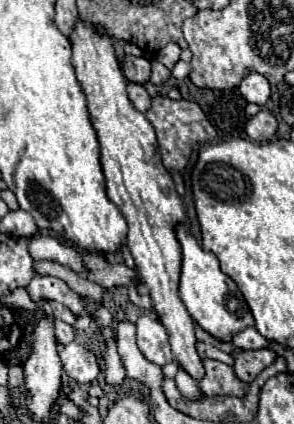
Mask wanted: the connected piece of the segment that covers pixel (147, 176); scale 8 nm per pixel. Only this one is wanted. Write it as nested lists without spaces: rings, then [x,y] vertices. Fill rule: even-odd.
[[[78,20],[70,42],[74,52],[72,64],[76,68],[76,78],[86,96],[90,120],[100,142],[100,162],[106,176],[108,198],[122,210],[128,222],[126,244],[136,260],[136,268],[144,284],[150,290],[152,306],[158,314],[158,320],[170,334],[174,360],[194,380],[202,380],[204,366],[196,352],[194,322],[178,294],[182,248],[176,238],[176,226],[186,222],[186,214],[174,182],[158,156],[154,128],[146,120],[146,116],[140,114],[128,100],[126,78],[118,66],[110,36],[96,34],[94,28],[86,28],[82,20]]]

